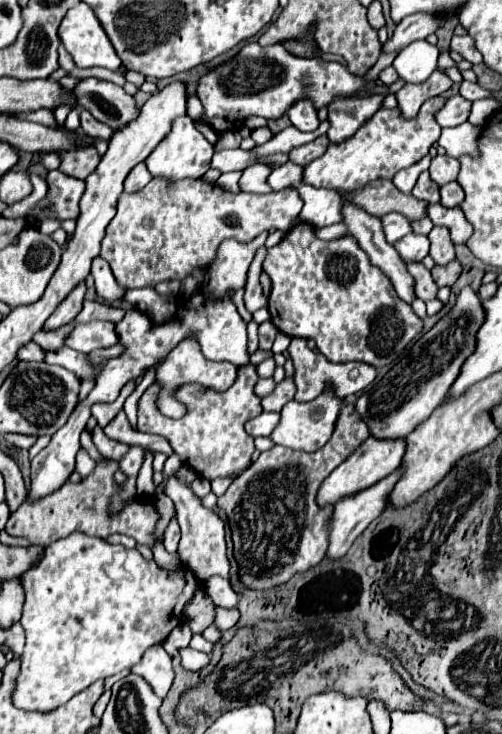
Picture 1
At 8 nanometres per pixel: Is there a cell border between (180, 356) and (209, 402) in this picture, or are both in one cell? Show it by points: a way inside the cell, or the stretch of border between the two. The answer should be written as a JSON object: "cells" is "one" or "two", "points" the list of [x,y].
{"cells":"two","points":[[185,416],[188,412],[188,406],[177,398],[177,392],[184,390],[186,387],[194,386],[201,387],[204,391],[224,392],[232,386]]}

